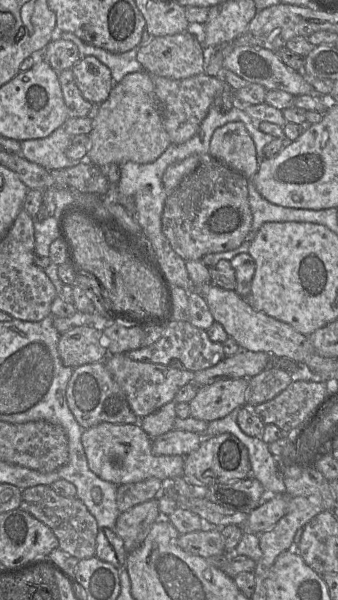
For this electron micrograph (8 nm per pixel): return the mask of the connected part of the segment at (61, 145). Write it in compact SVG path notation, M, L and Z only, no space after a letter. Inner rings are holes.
M61 126L45 138L21 141L21 156L48 171L71 167L80 162L74 162L66 155L70 141L71 136Z

